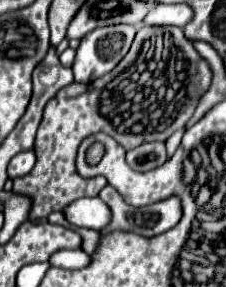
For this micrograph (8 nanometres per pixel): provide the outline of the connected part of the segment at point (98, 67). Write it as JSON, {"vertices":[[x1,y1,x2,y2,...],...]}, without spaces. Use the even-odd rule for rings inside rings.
{"vertices":[[133,25,97,27,87,33,75,49,75,61,71,67,75,73,75,81,91,83,109,73,127,55,135,33,137,29]]}

